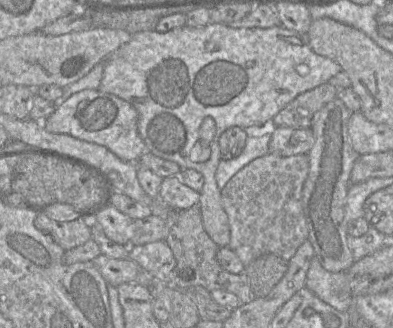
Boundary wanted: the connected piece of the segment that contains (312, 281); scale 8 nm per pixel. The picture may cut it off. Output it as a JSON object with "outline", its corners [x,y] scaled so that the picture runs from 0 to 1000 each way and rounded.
{"outline":[[[804,780],[791,793],[776,872],[819,918],[860,948],[885,951],[898,927],[885,832],[832,826]]]}

